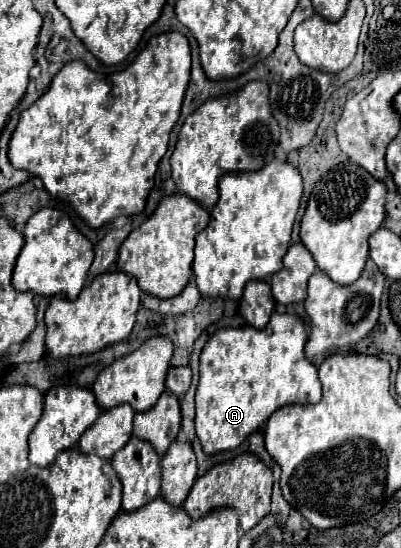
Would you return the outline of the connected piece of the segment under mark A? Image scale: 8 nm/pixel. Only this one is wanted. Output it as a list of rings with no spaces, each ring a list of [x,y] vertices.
[[[277,311],[263,329],[219,329],[209,337],[201,351],[195,395],[195,429],[207,455],[235,449],[283,405],[317,403],[321,399],[317,367],[305,355],[307,337],[307,325],[299,315]]]

